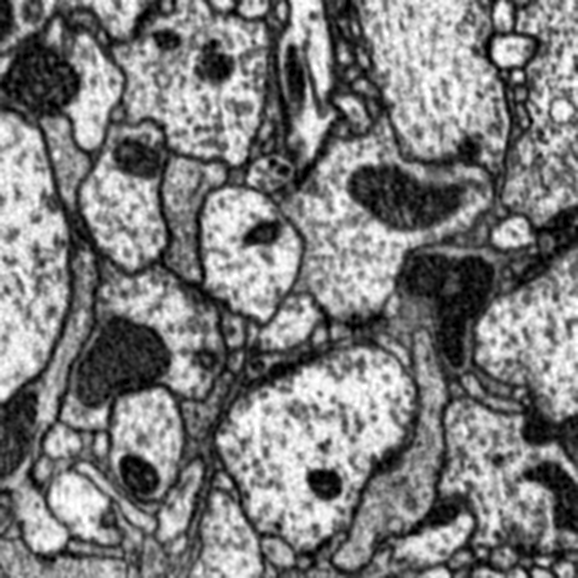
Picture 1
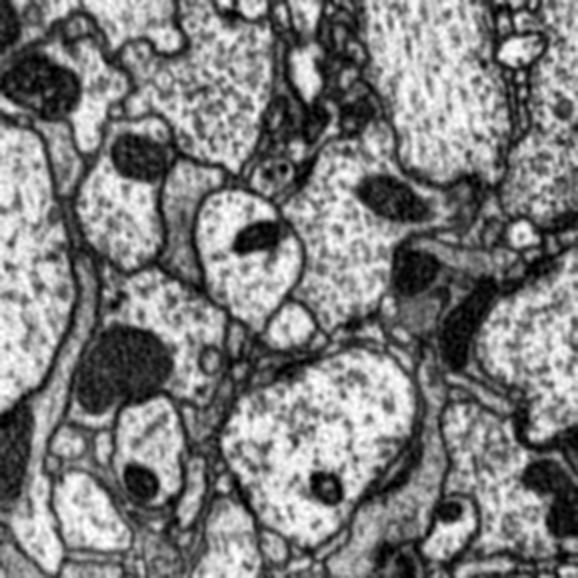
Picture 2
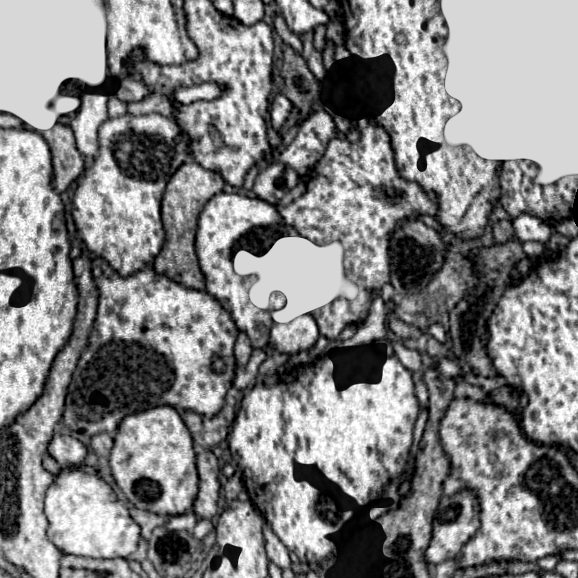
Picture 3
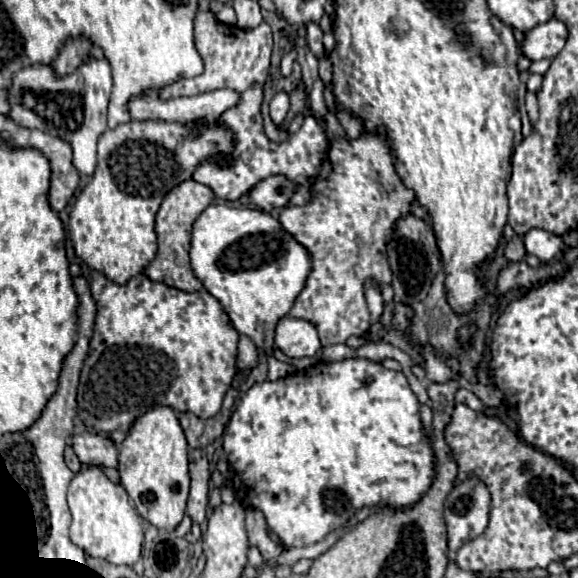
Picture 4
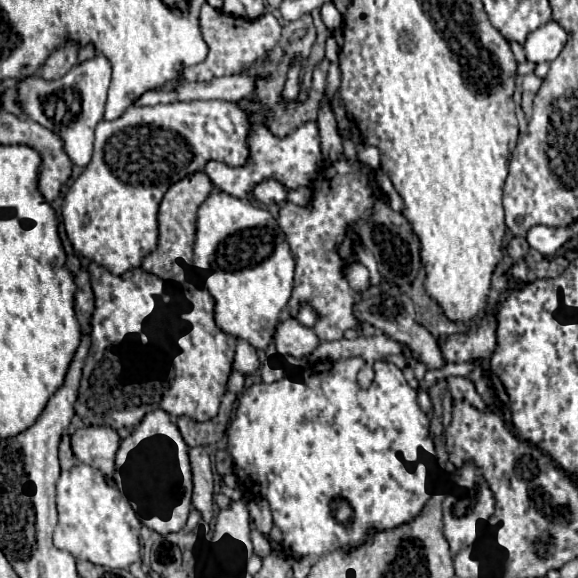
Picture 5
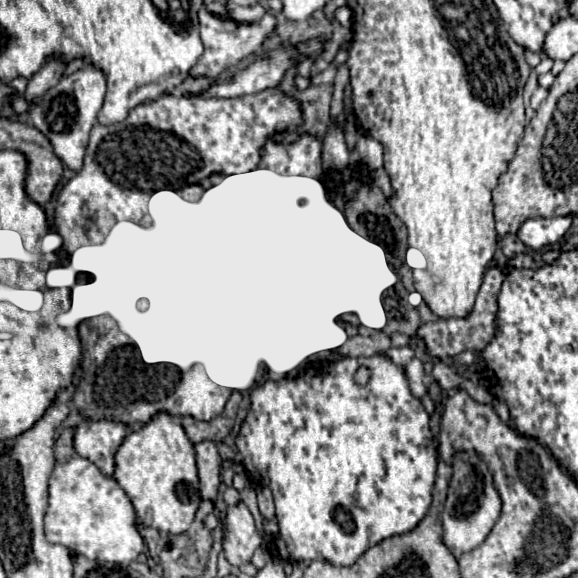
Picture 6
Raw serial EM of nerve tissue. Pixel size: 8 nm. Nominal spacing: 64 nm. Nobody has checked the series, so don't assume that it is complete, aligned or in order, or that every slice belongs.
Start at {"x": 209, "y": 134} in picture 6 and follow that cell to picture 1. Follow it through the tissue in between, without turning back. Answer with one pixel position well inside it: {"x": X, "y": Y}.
{"x": 120, "y": 203}

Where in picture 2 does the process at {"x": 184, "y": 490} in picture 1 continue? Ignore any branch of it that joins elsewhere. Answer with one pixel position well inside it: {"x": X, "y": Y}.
{"x": 189, "y": 507}

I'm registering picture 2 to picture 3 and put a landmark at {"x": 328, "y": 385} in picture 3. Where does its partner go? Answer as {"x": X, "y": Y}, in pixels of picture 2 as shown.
{"x": 328, "y": 382}

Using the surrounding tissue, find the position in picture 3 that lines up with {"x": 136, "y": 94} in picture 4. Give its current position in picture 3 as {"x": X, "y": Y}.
{"x": 135, "y": 84}

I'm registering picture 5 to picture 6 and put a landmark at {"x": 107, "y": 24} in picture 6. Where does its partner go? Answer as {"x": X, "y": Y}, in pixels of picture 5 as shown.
{"x": 112, "y": 24}

